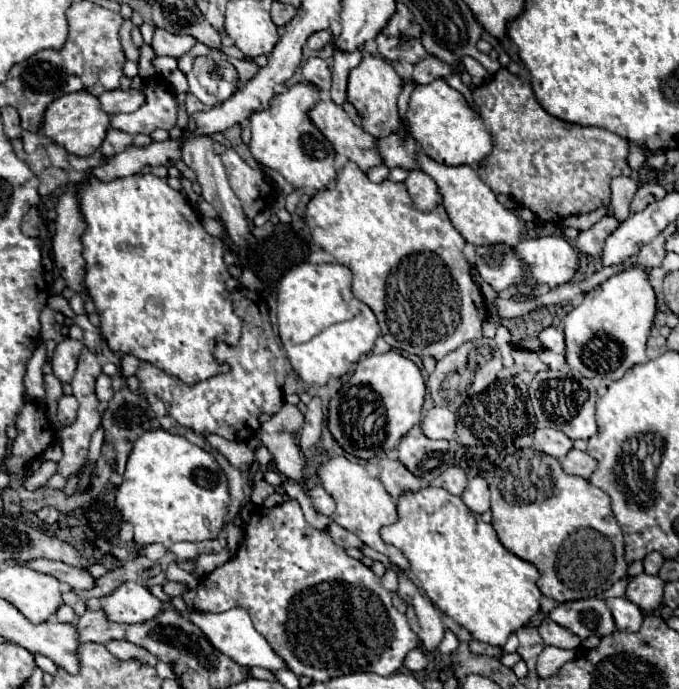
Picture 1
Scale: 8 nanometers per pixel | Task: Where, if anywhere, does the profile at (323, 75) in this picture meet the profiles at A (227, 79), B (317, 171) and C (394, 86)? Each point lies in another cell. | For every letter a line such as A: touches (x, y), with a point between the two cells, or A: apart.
A: apart
B: touches (315, 87)
C: apart

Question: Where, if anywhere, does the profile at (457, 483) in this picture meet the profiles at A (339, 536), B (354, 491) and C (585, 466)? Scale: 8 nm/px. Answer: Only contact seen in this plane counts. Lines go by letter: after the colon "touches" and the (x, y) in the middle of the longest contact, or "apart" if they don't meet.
A: apart
B: apart
C: apart

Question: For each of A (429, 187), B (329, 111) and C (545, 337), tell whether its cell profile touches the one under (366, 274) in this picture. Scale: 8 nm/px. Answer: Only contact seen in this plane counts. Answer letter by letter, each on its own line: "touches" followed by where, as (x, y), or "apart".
A: touches (414, 206)
B: touches (356, 164)
C: apart

